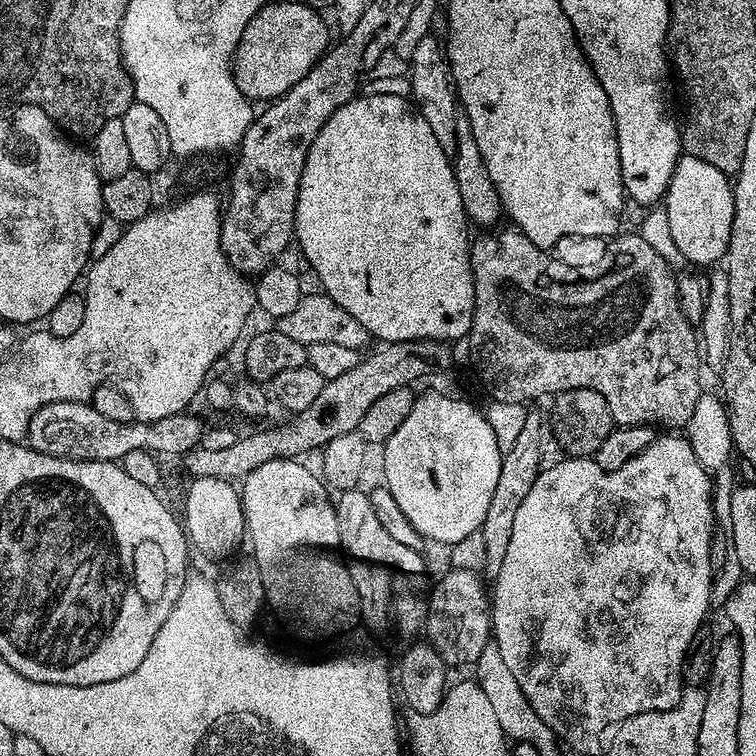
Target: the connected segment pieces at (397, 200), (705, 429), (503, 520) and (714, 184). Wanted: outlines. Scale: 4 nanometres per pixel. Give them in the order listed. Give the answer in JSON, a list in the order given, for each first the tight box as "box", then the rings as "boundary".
[{"box":[294,94,474,344],"boundary":[[[357,94],[352,97],[350,102],[346,102],[343,108],[334,110],[334,114],[330,114],[330,118],[326,122],[326,126],[322,126],[322,130],[318,130],[318,138],[314,138],[314,142],[310,146],[310,150],[306,154],[306,162],[302,166],[302,178],[298,186],[298,202],[296,203],[296,213],[294,214],[294,240],[300,246],[302,253],[306,254],[306,261],[309,262],[311,275],[320,279],[323,295],[328,296],[334,302],[338,302],[338,306],[342,306],[342,310],[346,310],[346,314],[350,314],[350,318],[358,318],[358,322],[362,322],[362,326],[366,326],[369,337],[375,338],[377,341],[393,344],[394,342],[406,342],[407,340],[443,340],[452,342],[451,340],[463,341],[467,337],[472,319],[474,318],[474,278],[472,277],[472,250],[470,247],[470,235],[468,236],[468,228],[470,229],[470,221],[462,206],[462,194],[458,194],[458,182],[455,180],[455,170],[453,161],[450,159],[450,153],[442,150],[442,146],[438,146],[438,138],[434,138],[434,130],[430,130],[430,125],[426,123],[426,118],[422,118],[420,112],[403,96],[391,96],[390,94],[378,94],[374,98],[369,98],[364,94]]]},{"box":[686,390,738,534],"boundary":[[[708,390],[701,391],[698,403],[694,406],[694,414],[690,416],[686,425],[686,439],[698,462],[712,478],[712,514],[714,524],[722,533],[728,534],[731,530],[730,500],[738,485],[736,468],[732,465],[734,457],[734,445],[732,443],[732,431],[730,430],[730,418],[728,417],[728,405],[719,395],[716,396]]]},{"box":[480,410,546,578],"boundary":[[[535,410],[529,411],[526,426],[522,426],[522,434],[518,434],[518,442],[510,446],[510,450],[502,455],[502,470],[498,474],[498,487],[490,497],[490,506],[486,510],[486,518],[480,527],[482,546],[484,547],[483,575],[494,578],[498,570],[502,570],[502,562],[506,558],[506,549],[510,546],[510,534],[514,531],[514,518],[518,515],[518,506],[526,494],[530,494],[530,486],[542,471],[540,464],[540,439],[546,436],[546,420],[539,416]]]},{"box":[663,154,734,264],"boundary":[[[687,154],[681,155],[680,161],[674,166],[674,174],[670,178],[670,186],[664,193],[663,203],[666,205],[670,214],[670,230],[674,237],[674,242],[678,245],[681,257],[685,261],[689,260],[692,264],[716,264],[725,259],[728,255],[728,243],[730,242],[730,230],[734,226],[734,194],[732,193],[733,181],[718,166],[710,166],[710,162],[702,162],[702,158],[694,158]]]}]

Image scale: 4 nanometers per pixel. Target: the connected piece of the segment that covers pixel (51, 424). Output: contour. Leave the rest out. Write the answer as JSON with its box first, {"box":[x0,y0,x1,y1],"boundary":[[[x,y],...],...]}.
{"box":[26,400,202,462],"boundary":[[[79,400],[78,402],[50,402],[37,410],[28,423],[26,443],[28,447],[38,450],[47,456],[57,456],[67,460],[110,460],[119,462],[130,450],[146,450],[157,457],[176,456],[182,458],[185,453],[200,447],[200,433],[202,423],[196,416],[191,416],[191,411],[185,410],[157,420],[136,420],[131,424],[114,422],[98,414],[91,403]]]}

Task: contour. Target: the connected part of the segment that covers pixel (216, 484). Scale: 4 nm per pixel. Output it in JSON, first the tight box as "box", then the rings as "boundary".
{"box":[182,478,246,561],"boundary":[[[195,478],[191,483],[184,496],[184,516],[182,512],[189,545],[195,551],[197,548],[208,560],[227,561],[233,555],[231,552],[246,540],[244,507],[237,485],[222,478]]]}

